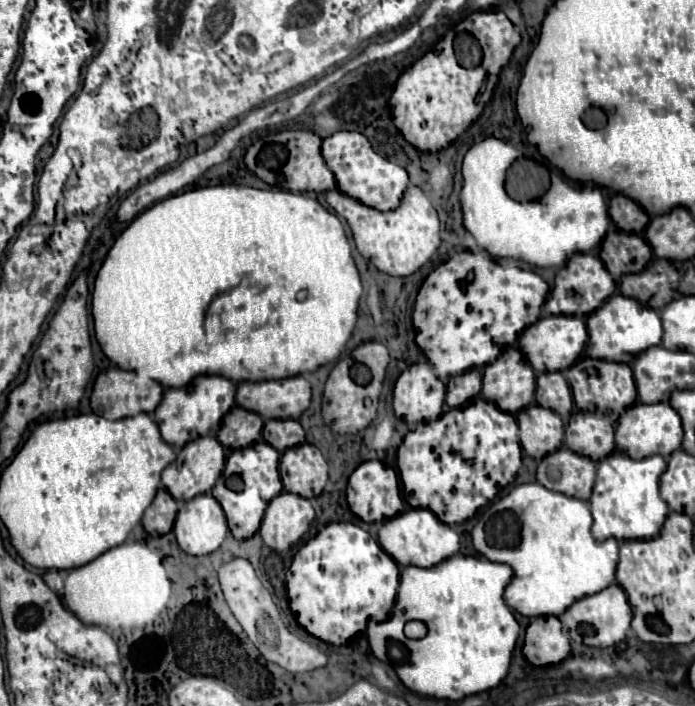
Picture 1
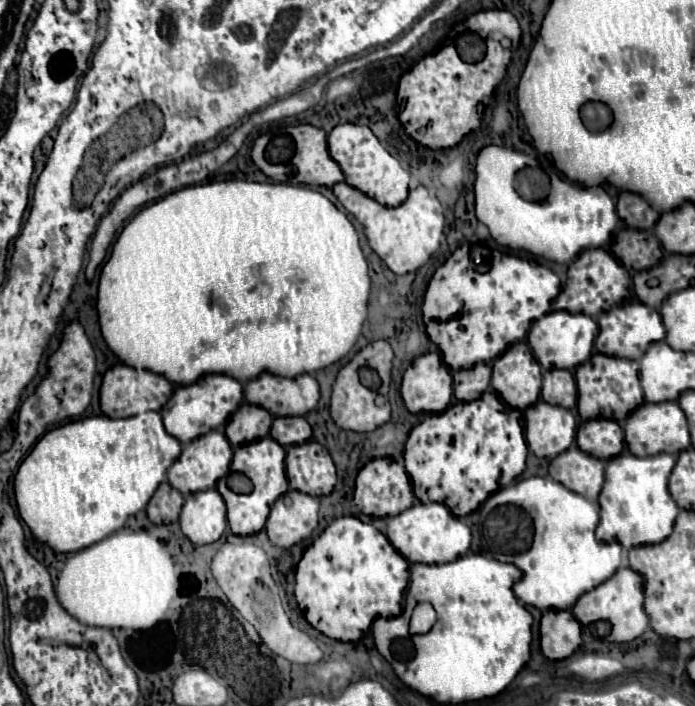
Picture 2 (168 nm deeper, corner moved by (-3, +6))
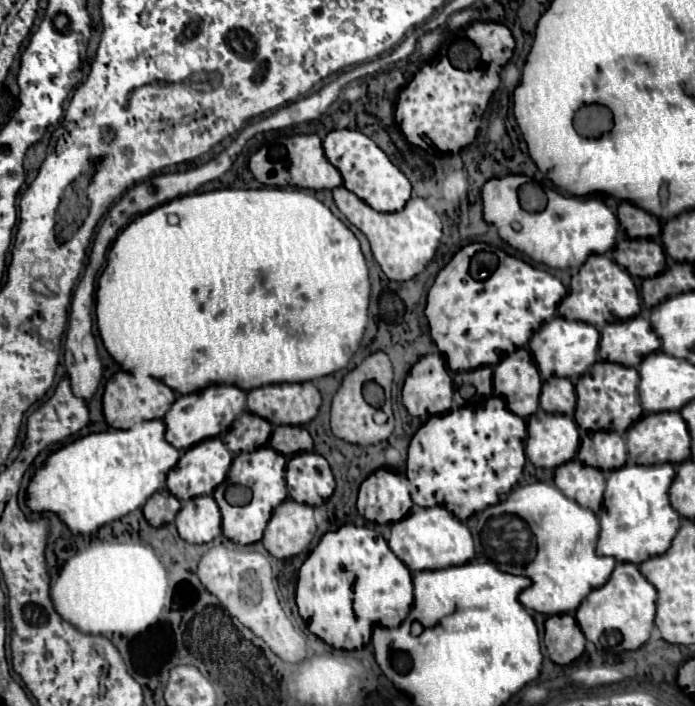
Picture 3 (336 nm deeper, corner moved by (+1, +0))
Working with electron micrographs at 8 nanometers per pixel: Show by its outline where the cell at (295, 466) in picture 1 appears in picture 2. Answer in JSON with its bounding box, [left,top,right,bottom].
[286,440,336,498]

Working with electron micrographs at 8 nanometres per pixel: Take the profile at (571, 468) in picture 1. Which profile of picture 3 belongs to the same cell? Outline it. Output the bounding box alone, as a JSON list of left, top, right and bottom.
[554,460,604,512]

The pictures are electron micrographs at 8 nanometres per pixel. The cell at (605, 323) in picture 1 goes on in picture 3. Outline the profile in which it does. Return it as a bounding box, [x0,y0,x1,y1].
[600,316,660,366]

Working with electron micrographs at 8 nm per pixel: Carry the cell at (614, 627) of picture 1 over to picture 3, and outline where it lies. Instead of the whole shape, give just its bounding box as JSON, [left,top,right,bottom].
[574,564,656,652]

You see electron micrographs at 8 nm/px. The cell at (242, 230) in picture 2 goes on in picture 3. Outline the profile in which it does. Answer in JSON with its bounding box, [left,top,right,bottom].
[95,188,370,394]

